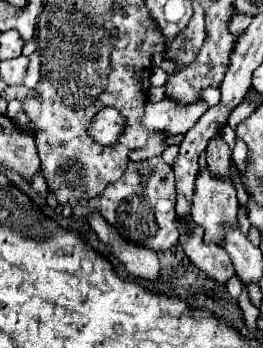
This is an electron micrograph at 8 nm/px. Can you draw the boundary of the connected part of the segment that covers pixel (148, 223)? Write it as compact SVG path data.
M151 157L151 159L139 161L139 163L129 163L123 177L119 177L115 183L109 183L97 197L89 199L89 203L85 207L75 209L75 215L79 215L79 211L85 215L89 209L97 209L131 243L143 245L143 247L153 249L153 251L165 251L165 249L171 249L171 247L177 245L177 229L173 225L173 217L175 217L175 181L173 181L173 171L163 161L163 157Z

